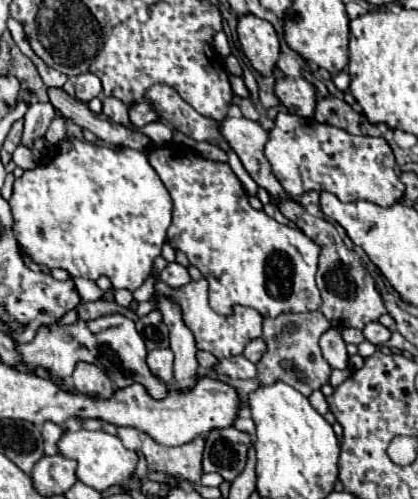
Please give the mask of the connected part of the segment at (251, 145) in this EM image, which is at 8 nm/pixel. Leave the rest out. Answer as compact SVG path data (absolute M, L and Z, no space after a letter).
M223 118L219 122L221 136L229 142L229 146L235 150L235 154L241 158L245 170L251 174L251 178L265 188L271 198L289 198L285 190L279 186L277 178L271 172L271 164L267 162L263 154L263 146L269 138L269 134L259 126L259 122L247 120L247 118Z

